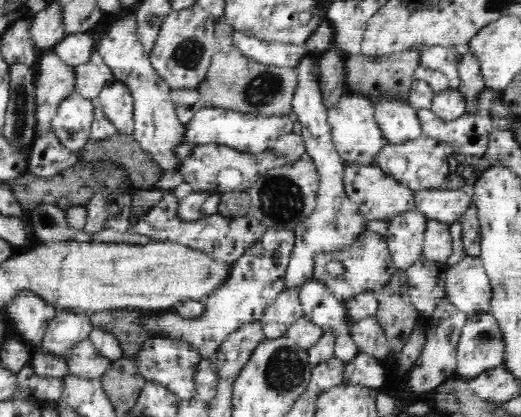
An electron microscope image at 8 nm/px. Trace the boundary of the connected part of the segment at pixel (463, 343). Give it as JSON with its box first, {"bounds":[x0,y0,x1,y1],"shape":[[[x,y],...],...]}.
{"bounds":[456,313,503,379],"shape":[[[491,313],[466,317],[456,354],[456,376],[463,379],[503,364],[501,330]]]}

